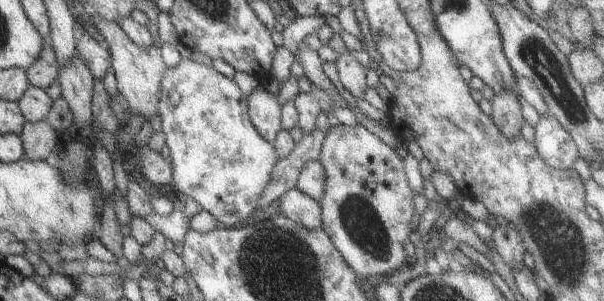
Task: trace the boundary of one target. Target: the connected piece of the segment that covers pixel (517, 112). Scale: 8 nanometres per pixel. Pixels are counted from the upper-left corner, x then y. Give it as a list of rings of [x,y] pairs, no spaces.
[[[505,89],[496,94],[492,100],[492,110],[490,117],[495,126],[507,138],[512,139],[520,134],[523,126],[523,116],[521,115],[522,103],[518,99],[515,90]]]

